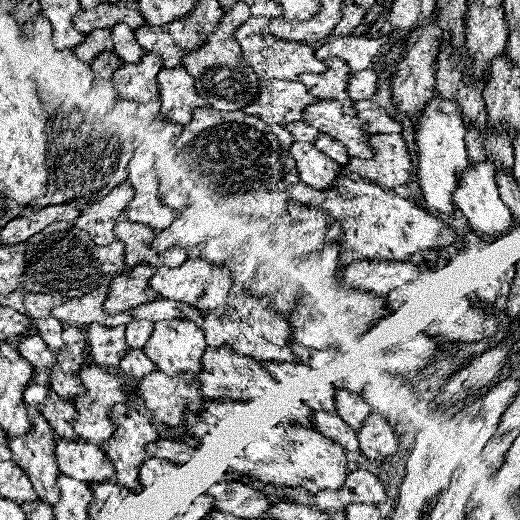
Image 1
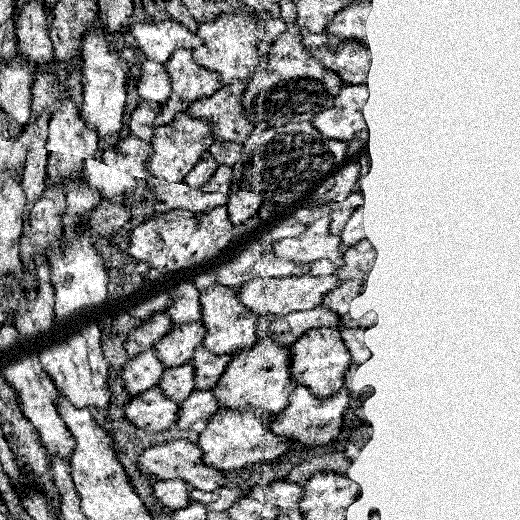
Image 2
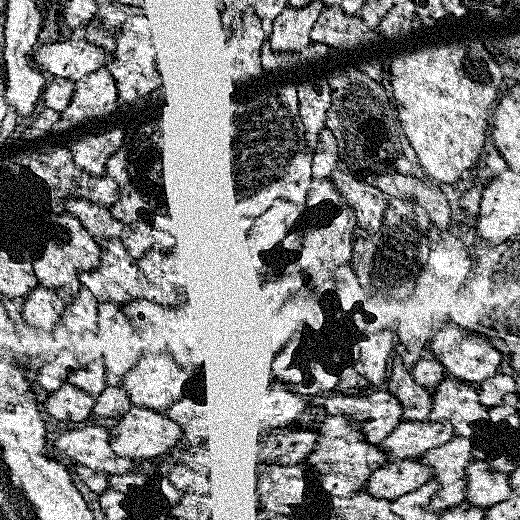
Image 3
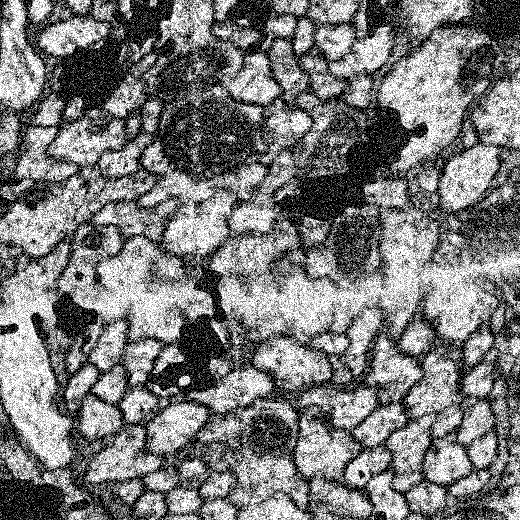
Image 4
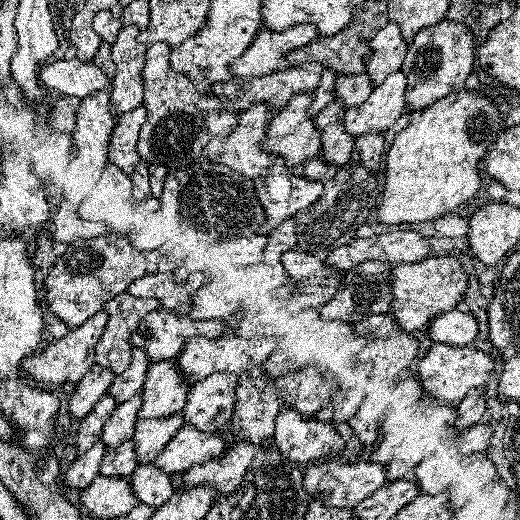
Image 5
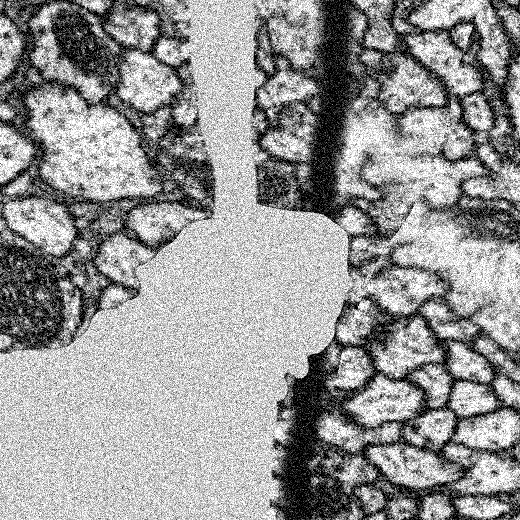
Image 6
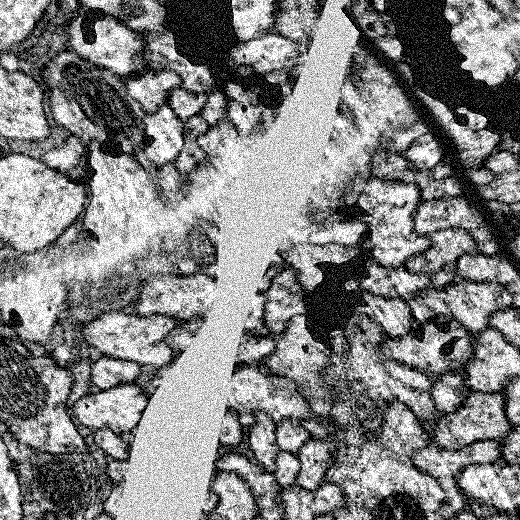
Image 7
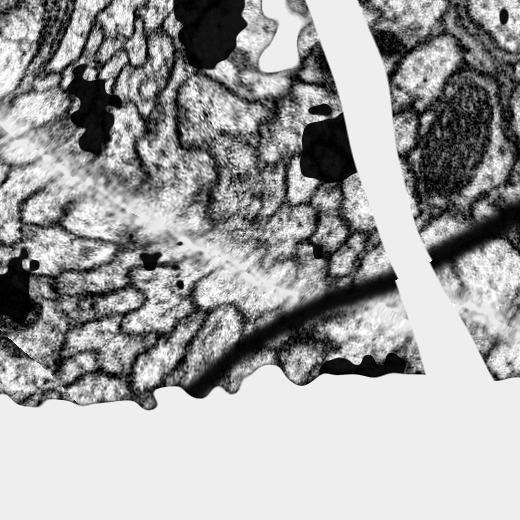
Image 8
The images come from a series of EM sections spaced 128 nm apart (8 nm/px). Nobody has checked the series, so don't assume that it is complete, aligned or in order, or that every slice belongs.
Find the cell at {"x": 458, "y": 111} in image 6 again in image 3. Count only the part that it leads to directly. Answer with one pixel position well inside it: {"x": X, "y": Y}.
{"x": 96, "y": 99}

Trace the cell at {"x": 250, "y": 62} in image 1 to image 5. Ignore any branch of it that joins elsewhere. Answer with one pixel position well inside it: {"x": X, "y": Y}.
{"x": 127, "y": 91}

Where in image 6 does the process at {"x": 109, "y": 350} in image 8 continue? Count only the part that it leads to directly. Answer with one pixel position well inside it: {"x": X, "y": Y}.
{"x": 390, "y": 211}

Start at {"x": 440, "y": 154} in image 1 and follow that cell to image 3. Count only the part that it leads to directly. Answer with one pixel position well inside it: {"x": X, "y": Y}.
{"x": 24, "y": 82}

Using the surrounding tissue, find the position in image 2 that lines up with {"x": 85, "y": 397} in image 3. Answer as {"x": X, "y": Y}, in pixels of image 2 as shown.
{"x": 151, "y": 407}

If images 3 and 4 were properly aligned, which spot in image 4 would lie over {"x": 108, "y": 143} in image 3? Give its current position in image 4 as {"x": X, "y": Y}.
{"x": 147, "y": 140}

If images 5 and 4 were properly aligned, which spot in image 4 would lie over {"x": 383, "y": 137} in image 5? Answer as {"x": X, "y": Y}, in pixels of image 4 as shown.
{"x": 358, "y": 97}

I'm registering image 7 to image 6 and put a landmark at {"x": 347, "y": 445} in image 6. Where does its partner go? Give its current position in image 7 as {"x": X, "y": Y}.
{"x": 418, "y": 466}

